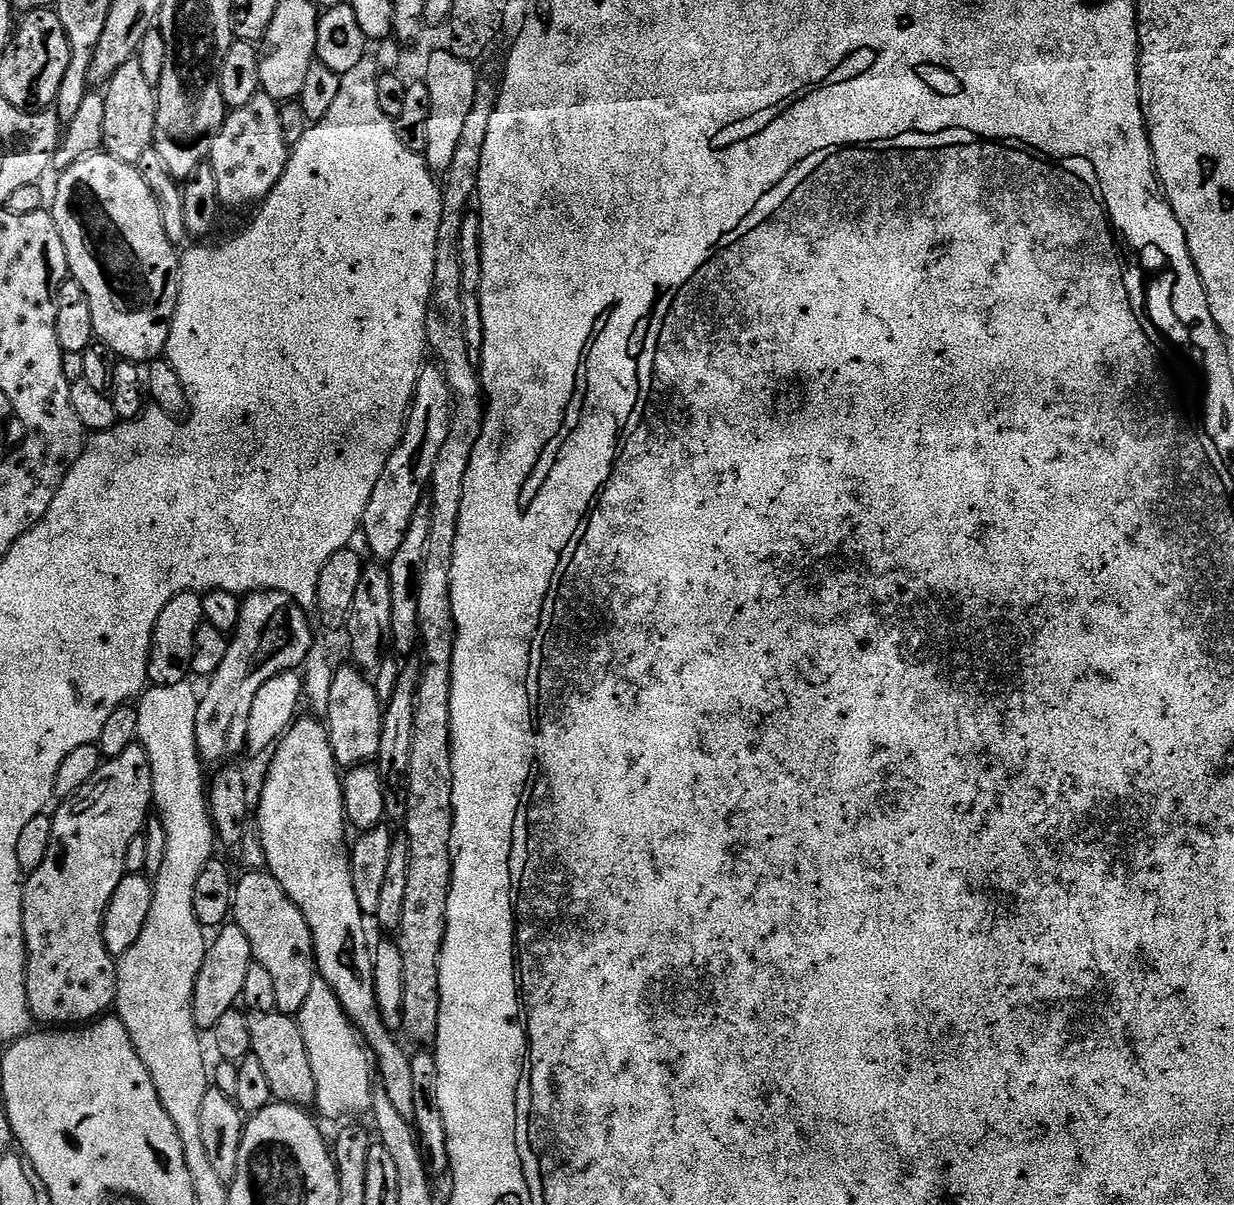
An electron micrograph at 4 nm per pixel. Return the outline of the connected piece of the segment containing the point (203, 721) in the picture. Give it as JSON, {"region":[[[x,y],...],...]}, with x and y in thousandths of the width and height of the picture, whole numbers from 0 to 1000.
{"region":[[[205,491],[197,495],[194,502],[194,513],[191,524],[187,525],[183,546],[180,546],[180,553],[168,565],[169,572],[162,578],[160,586],[160,599],[159,600],[159,615],[162,623],[162,630],[169,636],[178,636],[187,632],[195,623],[199,623],[201,616],[203,593],[206,586],[206,579],[219,563],[229,558],[242,555],[250,542],[254,537],[253,532],[253,518],[250,515],[250,509],[241,504],[237,495],[228,491]]]}

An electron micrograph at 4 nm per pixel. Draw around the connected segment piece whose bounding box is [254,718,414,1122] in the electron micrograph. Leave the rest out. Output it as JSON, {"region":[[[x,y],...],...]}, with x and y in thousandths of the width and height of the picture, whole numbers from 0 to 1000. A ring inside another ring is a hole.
{"region":[[[246,596],[241,597],[239,600],[237,600],[237,603],[233,605],[233,607],[230,608],[229,611],[227,612],[225,617],[223,618],[222,623],[220,625],[220,632],[217,634],[217,641],[214,644],[214,655],[211,657],[211,668],[207,668],[206,671],[206,684],[211,686],[211,691],[209,691],[209,696],[211,698],[211,701],[212,702],[212,705],[214,706],[214,716],[216,718],[216,722],[218,724],[220,728],[225,732],[225,735],[229,735],[229,739],[232,739],[232,742],[235,745],[235,749],[238,749],[238,752],[241,752],[241,755],[245,755],[245,759],[248,762],[248,765],[251,768],[251,775],[253,776],[253,784],[254,785],[254,788],[256,789],[256,805],[259,810],[259,812],[261,812],[266,816],[267,818],[267,822],[271,822],[271,825],[274,825],[274,832],[277,832],[277,835],[280,838],[280,841],[285,845],[285,849],[288,850],[289,856],[292,857],[299,874],[303,877],[303,886],[304,889],[306,890],[306,900],[307,902],[310,902],[313,905],[313,909],[316,911],[316,915],[319,915],[319,918],[323,920],[323,924],[326,924],[326,928],[329,928],[331,930],[334,931],[335,928],[335,905],[335,905],[335,889],[333,888],[333,880],[334,876],[331,874],[327,874],[327,870],[326,867],[321,864],[322,861],[318,857],[316,854],[313,851],[313,848],[310,845],[310,841],[305,837],[305,826],[303,825],[303,812],[301,811],[301,791],[302,788],[300,786],[298,787],[298,773],[295,771],[295,766],[297,766],[297,761],[295,756],[290,752],[290,744],[287,743],[287,732],[284,729],[284,710],[280,706],[280,700],[279,704],[279,687],[280,688],[280,678],[279,676],[279,651],[277,650],[277,641],[276,638],[274,637],[272,633],[272,630],[271,629],[271,622],[267,619],[267,612],[266,612],[266,605],[263,603],[262,600],[259,597],[256,596],[249,596],[250,598],[246,598]]]}

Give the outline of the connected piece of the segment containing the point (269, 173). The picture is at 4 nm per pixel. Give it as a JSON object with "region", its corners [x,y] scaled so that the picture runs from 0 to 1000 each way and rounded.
{"region":[[[212,75],[199,88],[187,90],[172,116],[170,135],[177,150],[177,164],[182,173],[210,170],[225,154],[233,138],[235,120],[229,111],[227,86]]]}

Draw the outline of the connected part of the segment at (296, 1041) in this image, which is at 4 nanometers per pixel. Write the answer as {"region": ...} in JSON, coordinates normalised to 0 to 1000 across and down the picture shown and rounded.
{"region":[[[224,839],[201,840],[200,845],[203,848],[203,876],[212,881],[212,889],[219,898],[221,914],[244,918],[255,917],[254,888],[251,888],[251,875],[248,875],[248,865],[245,865],[242,846]]]}

